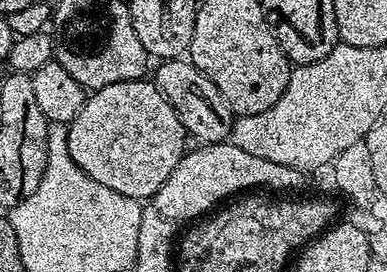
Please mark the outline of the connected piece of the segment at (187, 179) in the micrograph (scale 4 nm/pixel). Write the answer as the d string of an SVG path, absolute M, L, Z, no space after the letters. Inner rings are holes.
M232 143L202 144L193 148L181 156L175 171L167 175L167 183L163 183L163 187L159 187L159 191L151 198L151 206L163 219L174 223L196 222L210 211L216 210L222 203L252 190L249 189L251 187L265 185L269 188L266 190L273 193L295 193L304 190L301 188L304 187L308 176L299 168L287 167L286 164L274 163L269 159L248 154L243 148Z

